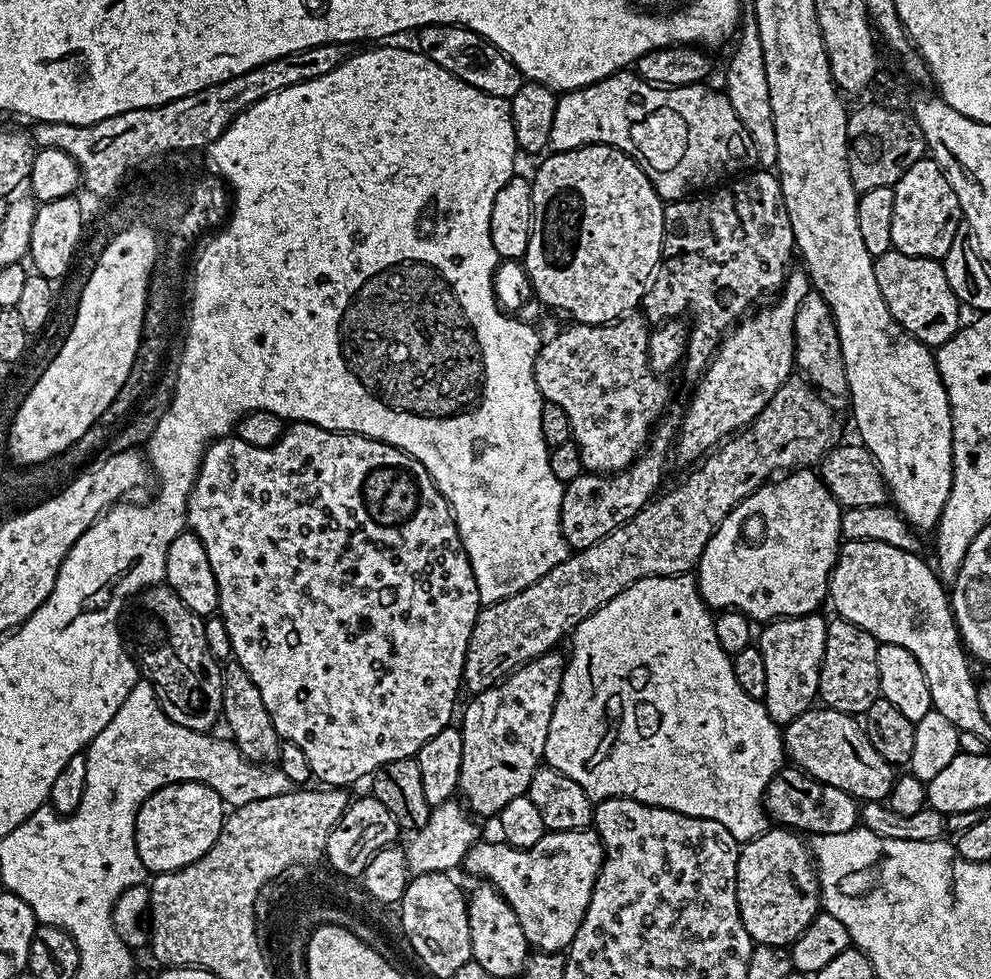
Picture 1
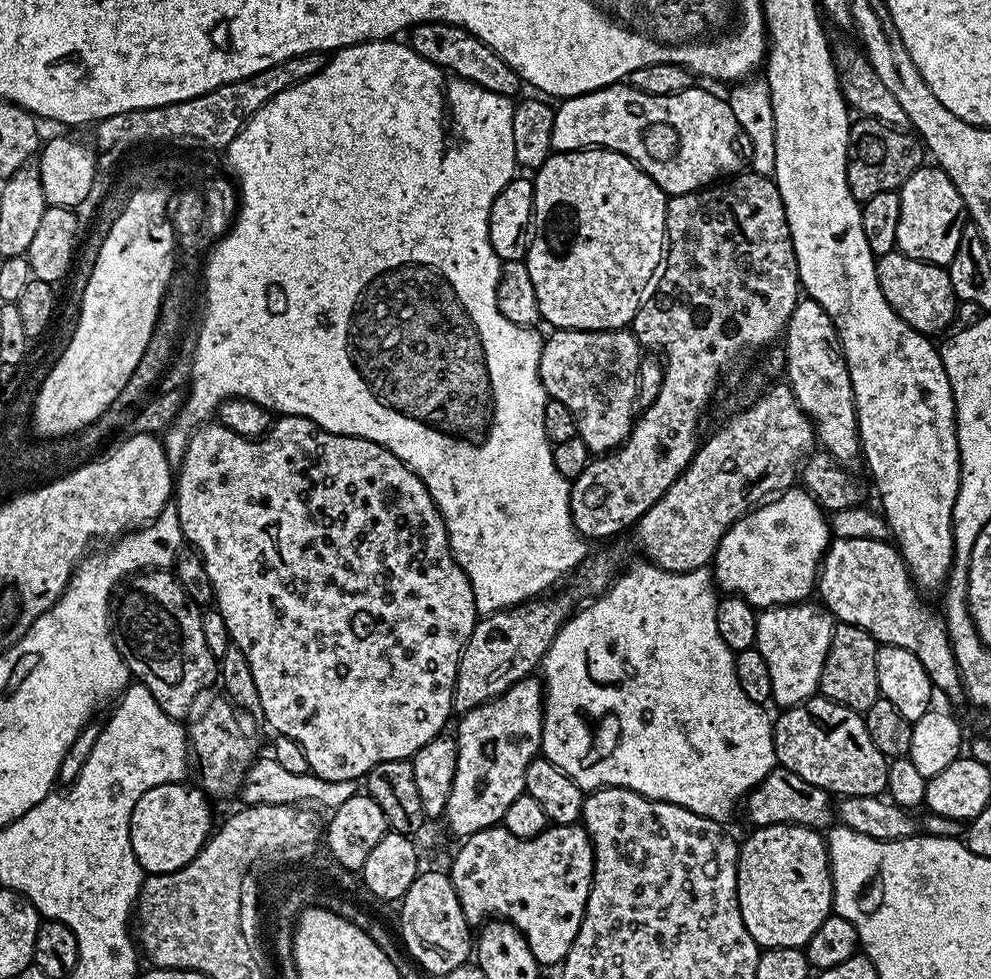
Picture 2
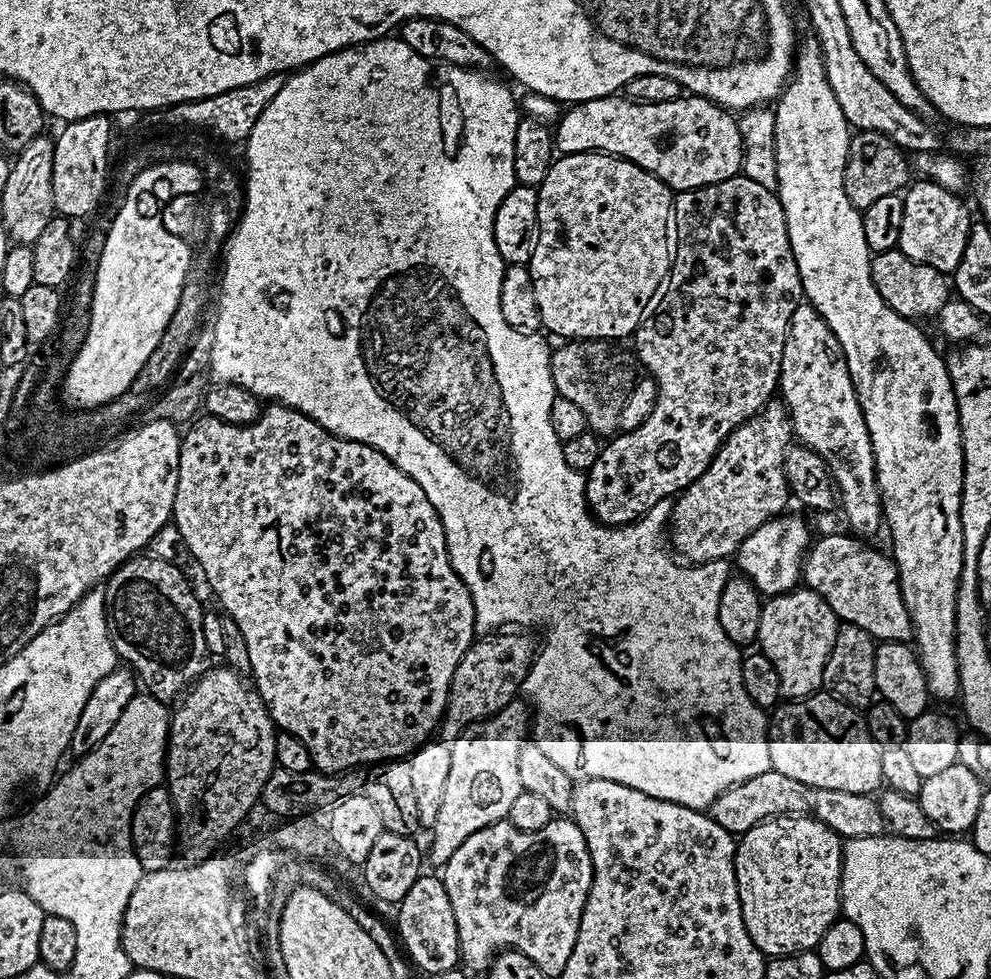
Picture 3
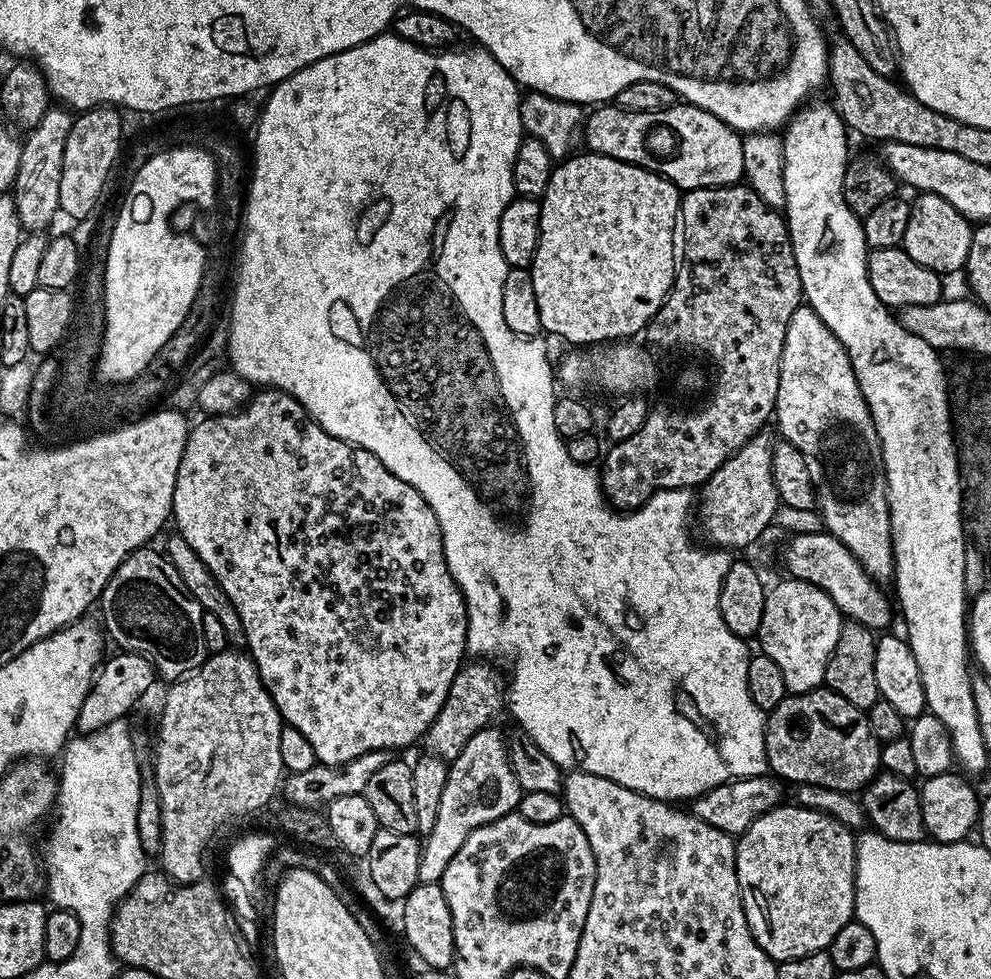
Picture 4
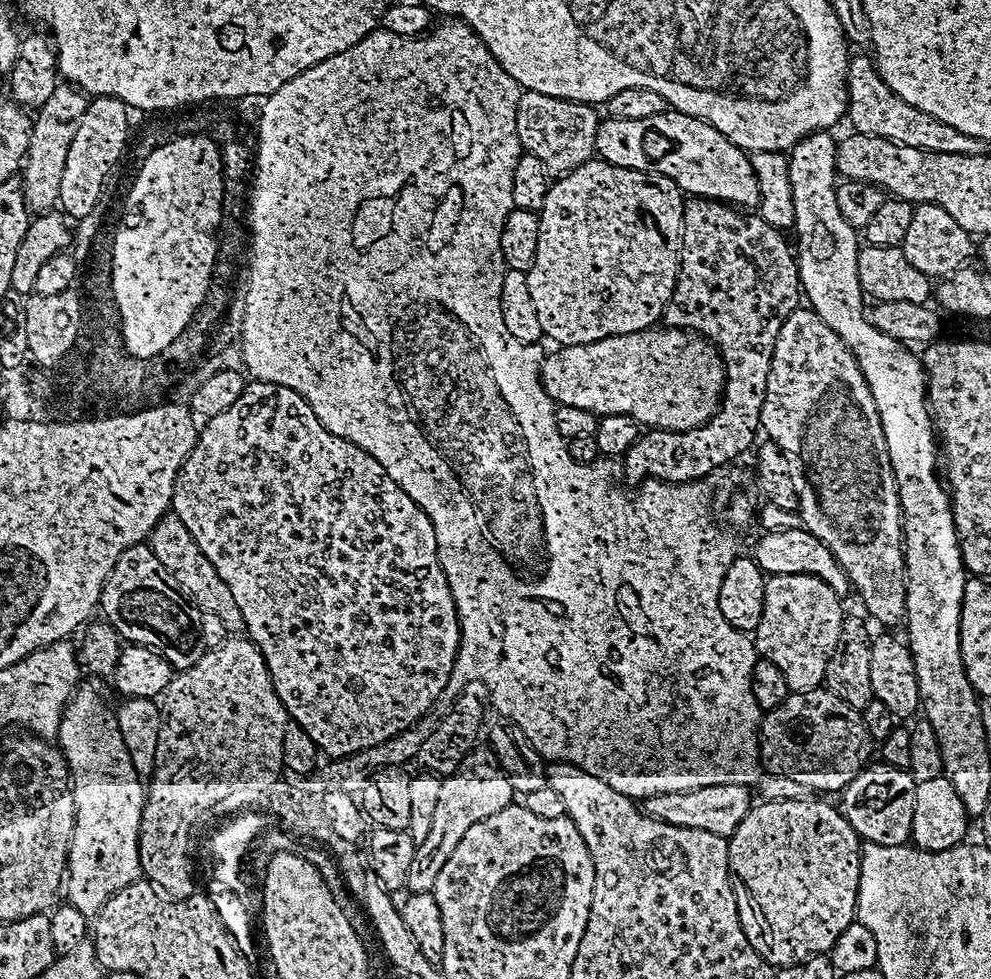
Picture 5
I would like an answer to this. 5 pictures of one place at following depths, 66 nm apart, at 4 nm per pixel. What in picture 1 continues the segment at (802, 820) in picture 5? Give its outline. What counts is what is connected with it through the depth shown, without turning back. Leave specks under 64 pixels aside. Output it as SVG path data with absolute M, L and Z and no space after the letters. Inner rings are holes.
M783 826L769 827L761 836L747 841L741 847L736 867L736 897L738 910L746 930L756 944L782 944L791 946L800 937L802 930L821 911L820 879L816 877L814 857L803 835Z

